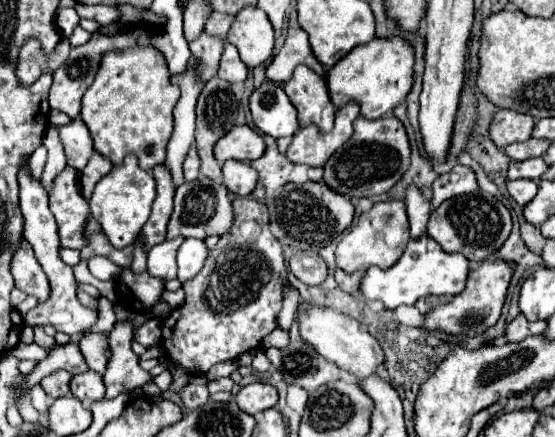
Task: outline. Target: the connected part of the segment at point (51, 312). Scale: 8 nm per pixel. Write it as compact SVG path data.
M24 156L22 160L22 166L20 166L20 172L18 172L18 184L20 184L20 210L22 210L22 216L24 216L24 238L28 240L28 244L34 248L36 252L36 258L38 262L42 264L48 280L50 280L50 298L44 302L44 304L38 304L34 310L30 310L26 316L24 316L24 322L26 324L38 324L38 326L44 326L44 324L50 324L54 326L58 332L64 332L68 334L70 338L76 338L80 336L82 332L86 332L88 328L92 328L98 320L98 312L96 310L90 310L86 306L80 304L78 296L76 296L76 288L78 288L78 282L74 278L74 272L68 264L62 262L60 258L60 240L58 240L58 230L56 230L56 220L54 220L54 214L50 212L48 208L48 194L44 190L44 186L40 184L40 180L36 180L32 174L30 174L30 168L28 168L28 160L30 156Z

